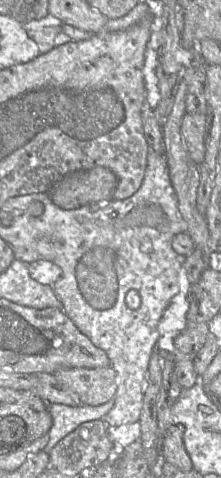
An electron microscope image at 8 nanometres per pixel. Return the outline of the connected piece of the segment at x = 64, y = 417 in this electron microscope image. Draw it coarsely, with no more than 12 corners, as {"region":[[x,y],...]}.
{"region":[[114,397],[98,406],[48,404],[53,424],[43,451],[85,422],[102,419]]}

